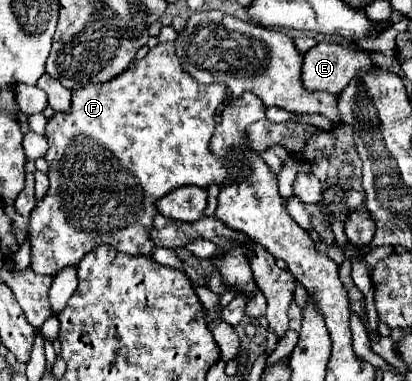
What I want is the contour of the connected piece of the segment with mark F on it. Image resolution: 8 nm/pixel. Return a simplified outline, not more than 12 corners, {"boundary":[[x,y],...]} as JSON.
{"boundary":[[174,43],[72,91],[30,269],[152,255],[156,201],[240,179]]}

